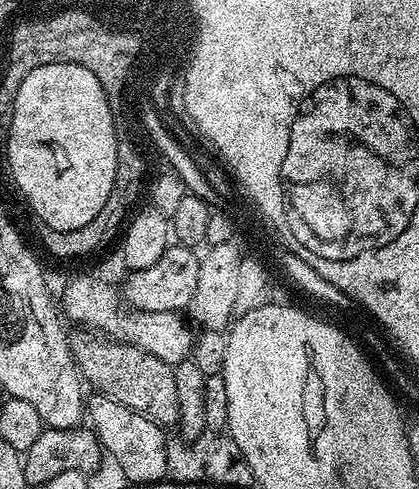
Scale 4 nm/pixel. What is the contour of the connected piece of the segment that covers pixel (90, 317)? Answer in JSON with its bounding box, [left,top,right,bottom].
[61,276,193,366]

